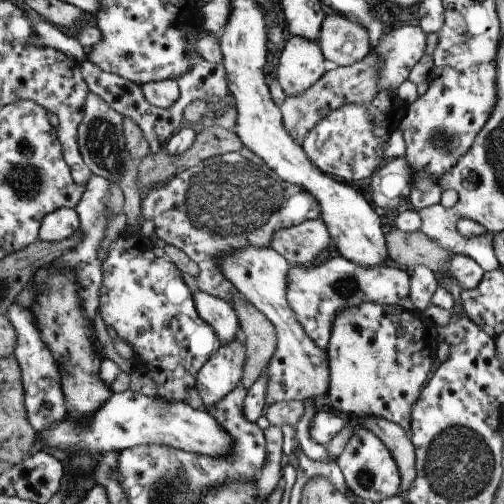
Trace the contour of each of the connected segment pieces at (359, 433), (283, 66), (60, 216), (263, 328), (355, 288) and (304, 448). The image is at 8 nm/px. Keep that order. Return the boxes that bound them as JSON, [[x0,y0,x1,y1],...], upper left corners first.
[[335,424,401,502],[276,36,329,97],[39,207,80,242],[232,293,276,389],[286,256,410,352],[295,399,334,462]]

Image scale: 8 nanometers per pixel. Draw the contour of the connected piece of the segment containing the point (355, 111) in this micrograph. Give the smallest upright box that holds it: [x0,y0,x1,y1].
[302,90,408,183]

